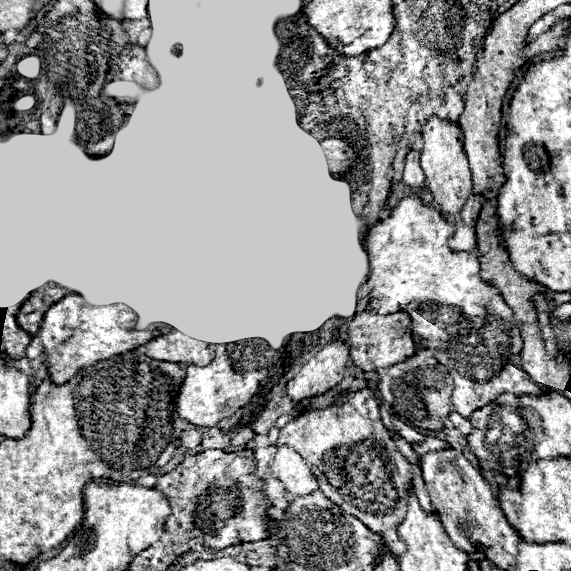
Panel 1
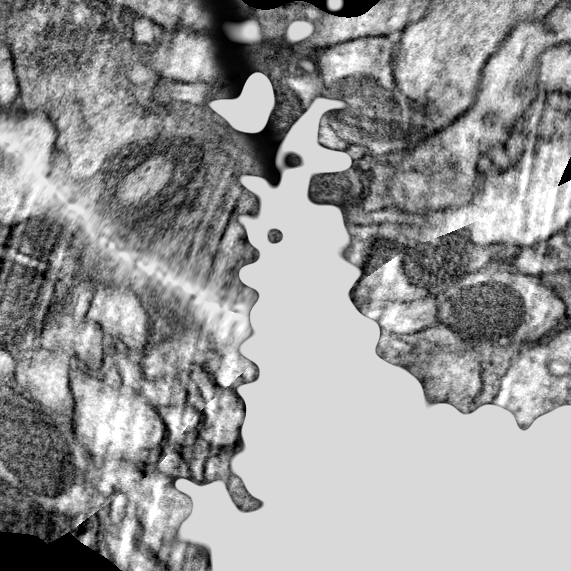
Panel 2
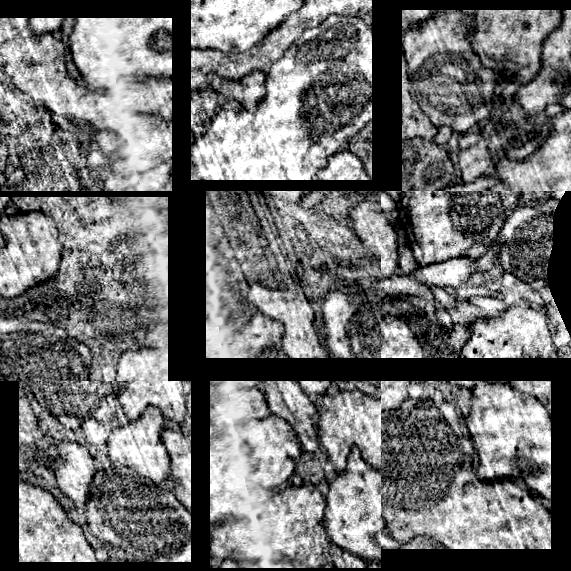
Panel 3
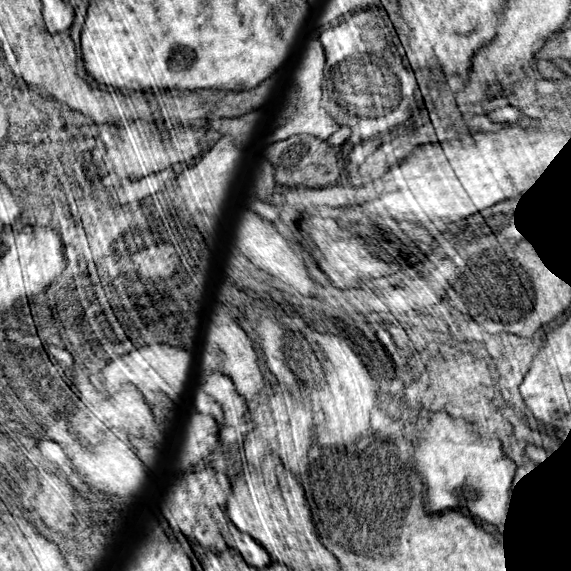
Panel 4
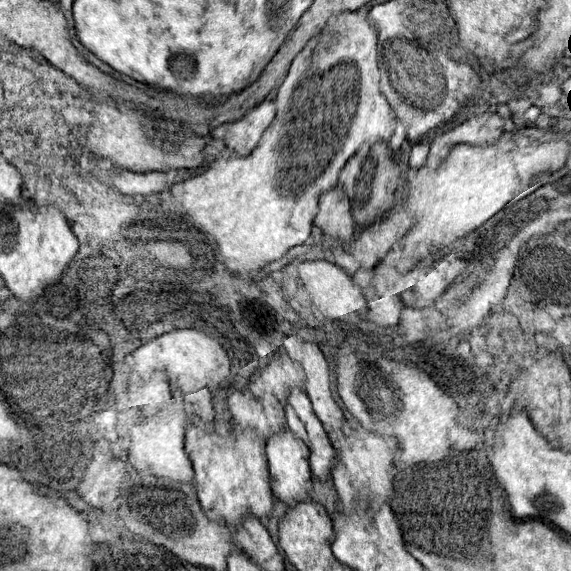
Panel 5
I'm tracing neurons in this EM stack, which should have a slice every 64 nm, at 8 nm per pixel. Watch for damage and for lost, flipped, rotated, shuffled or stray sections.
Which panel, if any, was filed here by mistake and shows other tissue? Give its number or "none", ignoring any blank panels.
none

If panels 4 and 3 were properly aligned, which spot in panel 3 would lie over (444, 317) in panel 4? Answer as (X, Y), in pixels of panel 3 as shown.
(497, 282)

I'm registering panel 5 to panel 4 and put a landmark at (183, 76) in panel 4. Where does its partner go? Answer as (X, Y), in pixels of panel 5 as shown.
(184, 78)

